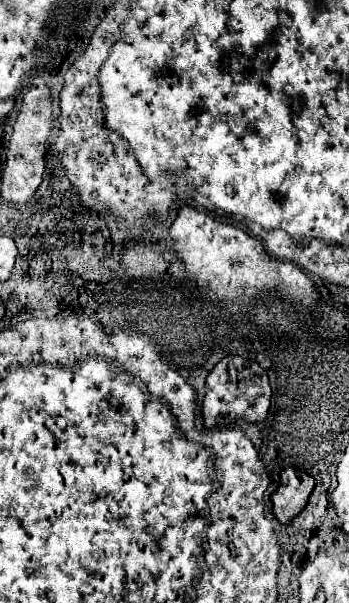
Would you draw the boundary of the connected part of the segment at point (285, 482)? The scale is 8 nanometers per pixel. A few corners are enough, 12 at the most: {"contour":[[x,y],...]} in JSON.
{"contour":[[297,469],[281,471],[271,495],[273,513],[289,523],[305,505],[315,479]]}

